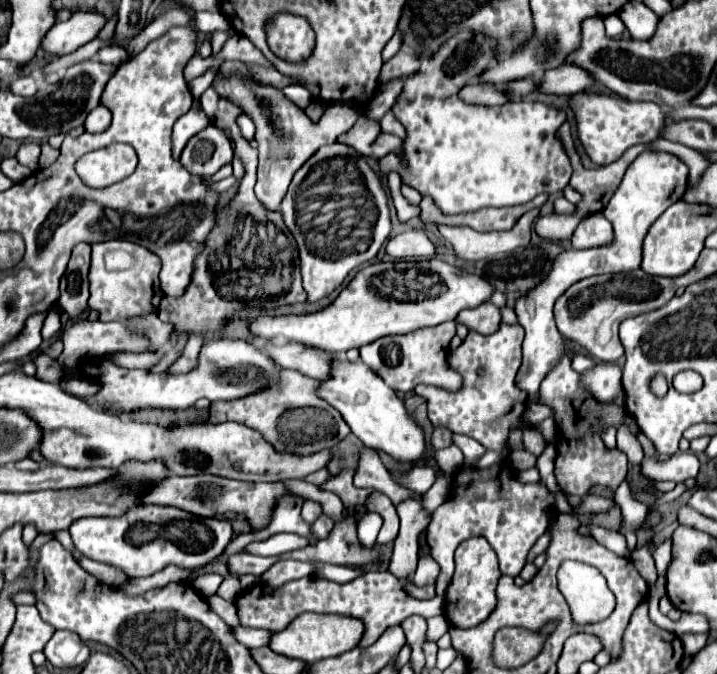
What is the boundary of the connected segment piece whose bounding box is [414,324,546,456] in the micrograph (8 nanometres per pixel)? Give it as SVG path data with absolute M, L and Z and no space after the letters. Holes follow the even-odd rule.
M500 324L500 328L490 336L470 330L466 340L448 354L450 368L462 376L460 392L450 392L432 384L418 384L414 388L416 394L428 400L430 422L434 426L446 426L456 434L466 434L488 450L508 448L508 428L512 428L512 424L524 424L524 444L528 444L528 448L540 456L546 442L524 420L526 394L516 385L516 375L522 362L522 340L524 328L520 328L520 324ZM478 368L484 368L484 376L476 374Z

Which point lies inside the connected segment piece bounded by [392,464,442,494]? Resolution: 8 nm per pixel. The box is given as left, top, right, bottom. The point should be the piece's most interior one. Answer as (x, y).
(420, 479)

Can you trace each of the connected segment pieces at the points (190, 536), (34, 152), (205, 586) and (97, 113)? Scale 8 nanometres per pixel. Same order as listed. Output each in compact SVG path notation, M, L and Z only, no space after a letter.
M144 504L144 508L132 508L132 512L128 512L128 516L124 518L84 518L84 520L76 520L76 524L72 524L70 528L70 536L74 540L74 546L88 558L98 560L98 562L106 562L118 568L124 568L124 572L130 578L144 578L144 576L152 576L154 572L160 572L162 568L174 564L180 568L196 568L196 566L204 566L206 562L214 560L216 556L220 556L226 546L232 542L232 526L228 520L218 520L218 518L200 518L196 514L188 514L180 508L172 508L172 506L152 506L152 504Z
M28 142L28 144L22 144L18 154L16 154L18 162L24 164L26 168L30 168L32 172L38 170L38 158L40 158L40 146L36 142Z
M212 572L212 574L200 574L200 576L194 580L194 584L192 584L192 586L194 586L200 594L210 596L210 594L216 594L216 590L218 590L220 582L222 582L222 576Z
M96 106L96 108L88 114L84 128L86 128L86 132L90 132L90 134L98 134L98 132L104 132L104 130L110 126L110 120L112 120L112 116L110 116L108 108Z

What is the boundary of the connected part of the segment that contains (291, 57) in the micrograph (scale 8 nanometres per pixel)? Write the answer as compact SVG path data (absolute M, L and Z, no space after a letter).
M278 12L276 16L268 16L266 24L264 24L264 30L268 34L268 46L270 50L280 56L282 60L286 62L292 62L292 64L298 64L298 62L304 62L312 56L312 50L314 50L314 30L310 26L310 22L304 18L304 16L298 16L298 14L292 14L292 12Z

